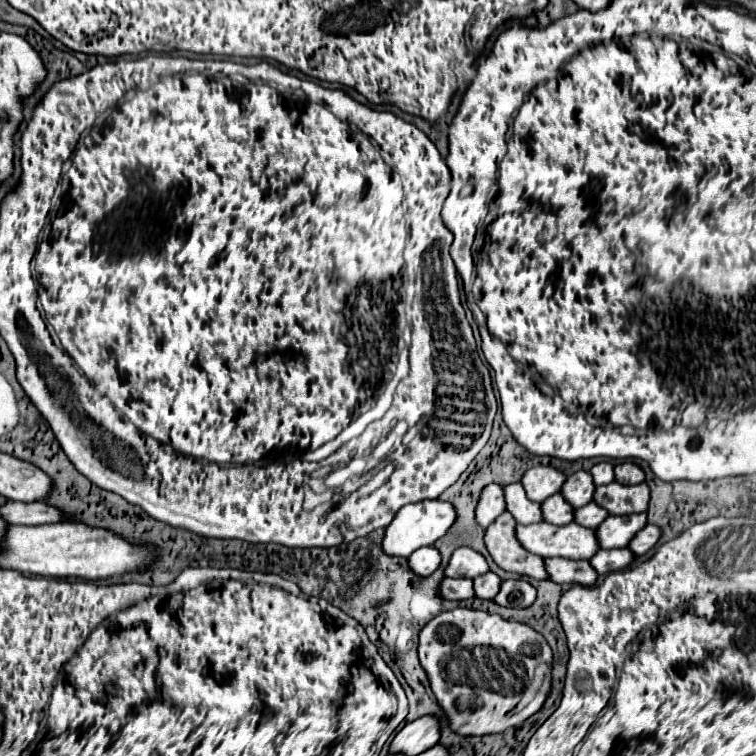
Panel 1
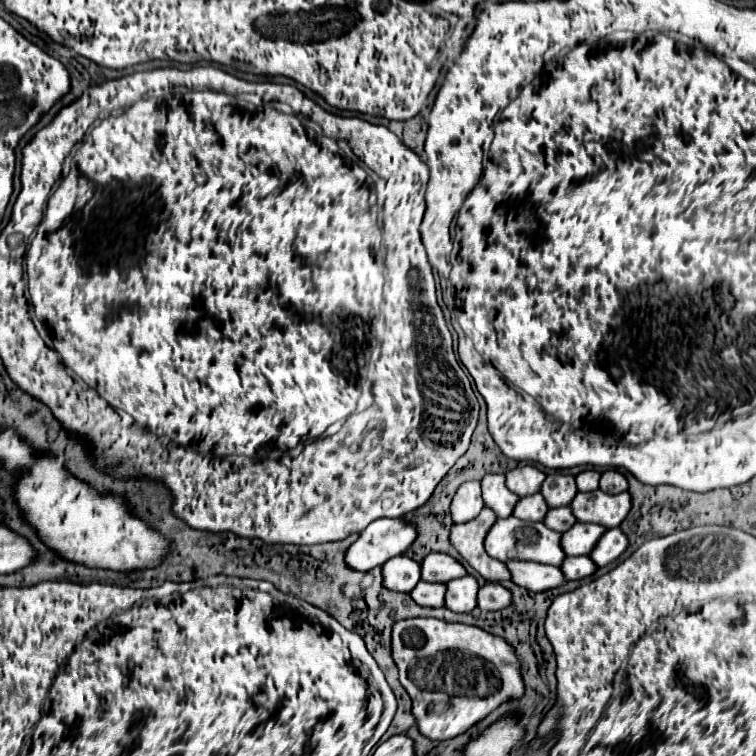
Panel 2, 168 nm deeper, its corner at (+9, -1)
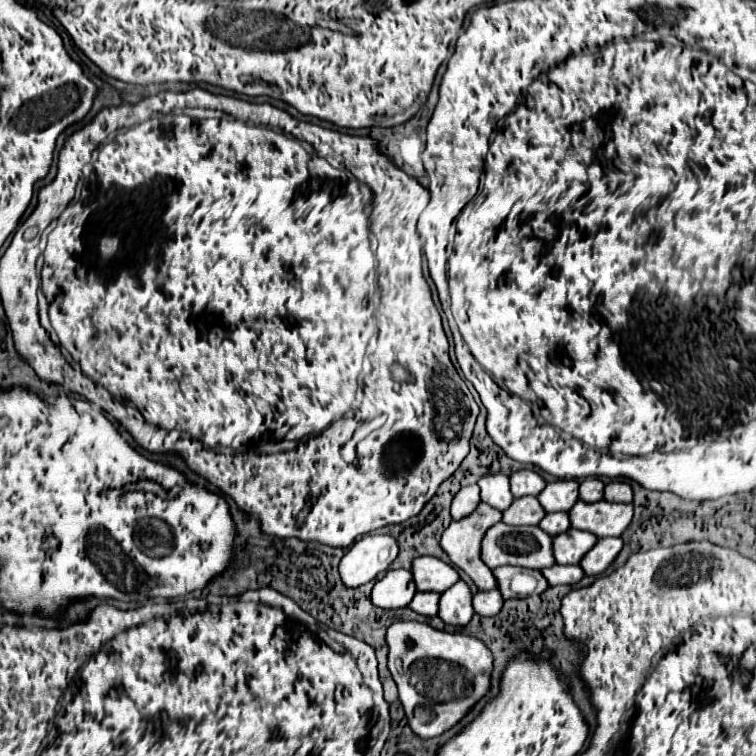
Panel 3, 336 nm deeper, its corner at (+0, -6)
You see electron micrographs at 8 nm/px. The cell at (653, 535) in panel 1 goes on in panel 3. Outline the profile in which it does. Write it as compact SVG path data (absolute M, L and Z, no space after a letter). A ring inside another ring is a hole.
M609 537L609 539L597 539L597 543L593 545L593 549L589 553L585 553L585 557L581 559L579 567L587 573L603 573L613 559L619 555L623 547L623 541L619 537Z

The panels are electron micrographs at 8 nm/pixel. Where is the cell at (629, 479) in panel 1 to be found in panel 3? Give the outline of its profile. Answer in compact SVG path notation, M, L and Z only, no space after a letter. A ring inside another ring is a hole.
M613 481L605 487L605 501L615 501L615 503L631 503L633 501L633 491L629 483L623 481Z

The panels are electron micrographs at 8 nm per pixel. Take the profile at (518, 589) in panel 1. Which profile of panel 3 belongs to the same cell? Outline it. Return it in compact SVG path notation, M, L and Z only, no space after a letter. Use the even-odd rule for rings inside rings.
M497 589L479 591L473 595L473 611L477 615L497 615L501 611L501 605L503 605L503 597L501 593L497 593Z

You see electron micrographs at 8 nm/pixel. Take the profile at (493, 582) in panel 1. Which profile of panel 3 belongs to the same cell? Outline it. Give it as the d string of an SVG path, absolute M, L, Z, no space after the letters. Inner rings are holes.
M457 581L453 587L449 587L445 593L441 593L437 615L447 625L467 625L473 617L471 597L473 595L471 595L467 583Z

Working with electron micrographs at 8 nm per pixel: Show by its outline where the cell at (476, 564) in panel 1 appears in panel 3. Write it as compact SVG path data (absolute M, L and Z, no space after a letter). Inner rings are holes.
M417 557L411 565L411 573L417 591L443 593L459 581L457 571L437 557Z

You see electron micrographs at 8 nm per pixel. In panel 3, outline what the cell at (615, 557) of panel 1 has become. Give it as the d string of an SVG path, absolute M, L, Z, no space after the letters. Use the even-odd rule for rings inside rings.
M551 565L547 569L541 569L541 573L543 573L543 577L547 579L547 583L551 587L579 583L585 575L579 565Z

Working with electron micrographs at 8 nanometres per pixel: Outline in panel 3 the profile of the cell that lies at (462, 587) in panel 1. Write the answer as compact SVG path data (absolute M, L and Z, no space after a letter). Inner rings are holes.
M417 593L413 597L413 601L409 603L409 609L413 609L419 615L425 615L425 617L435 617L437 603L439 603L439 593Z

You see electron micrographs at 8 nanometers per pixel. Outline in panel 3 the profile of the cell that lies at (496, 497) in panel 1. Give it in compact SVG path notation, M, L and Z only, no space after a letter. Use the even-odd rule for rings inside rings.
M467 485L463 487L451 501L451 517L461 519L465 513L471 513L479 505L479 489L477 485Z

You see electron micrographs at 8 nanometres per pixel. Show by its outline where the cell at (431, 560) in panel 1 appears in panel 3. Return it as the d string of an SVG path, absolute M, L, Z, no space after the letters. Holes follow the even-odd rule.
M405 569L387 571L371 591L371 603L379 609L399 609L407 607L415 595L415 585L411 573Z

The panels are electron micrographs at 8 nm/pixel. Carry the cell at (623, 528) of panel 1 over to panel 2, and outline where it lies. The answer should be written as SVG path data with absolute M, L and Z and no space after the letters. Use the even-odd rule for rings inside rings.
M574 524L564 532L564 552L568 552L568 556L590 554L606 530L608 528L602 528L600 524Z

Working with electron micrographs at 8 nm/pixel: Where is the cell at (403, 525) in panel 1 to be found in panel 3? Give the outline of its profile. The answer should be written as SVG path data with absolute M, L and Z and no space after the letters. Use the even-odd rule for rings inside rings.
M365 535L355 541L339 563L339 575L345 587L361 587L387 571L397 557L399 547L391 535Z

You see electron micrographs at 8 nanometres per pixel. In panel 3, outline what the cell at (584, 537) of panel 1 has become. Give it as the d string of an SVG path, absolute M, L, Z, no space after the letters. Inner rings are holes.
M497 523L487 529L483 541L481 541L481 559L489 569L495 569L499 565L517 565L525 569L545 569L553 565L553 543L551 537L539 529L539 527L511 527L505 523ZM513 561L513 563L505 563Z

